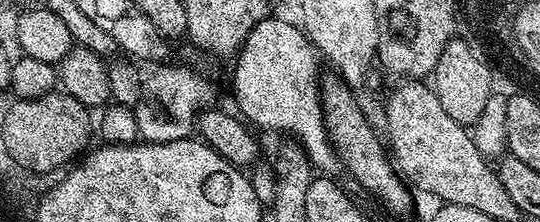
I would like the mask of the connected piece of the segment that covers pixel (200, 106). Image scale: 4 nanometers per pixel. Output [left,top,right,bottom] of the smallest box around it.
[132,64,214,142]

